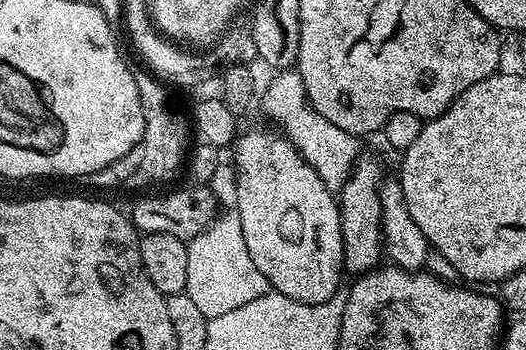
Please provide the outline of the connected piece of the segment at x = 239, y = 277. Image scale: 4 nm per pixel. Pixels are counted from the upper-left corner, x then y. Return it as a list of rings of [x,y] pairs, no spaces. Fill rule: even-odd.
[[[209,232],[198,237],[191,237],[188,251],[188,283],[186,294],[196,303],[200,315],[207,319],[216,315],[225,315],[227,311],[236,311],[236,307],[244,307],[244,303],[252,303],[252,299],[260,299],[260,295],[271,292],[270,281],[260,275],[256,263],[252,263],[252,255],[246,253],[246,244],[241,235],[234,237],[210,237]]]

